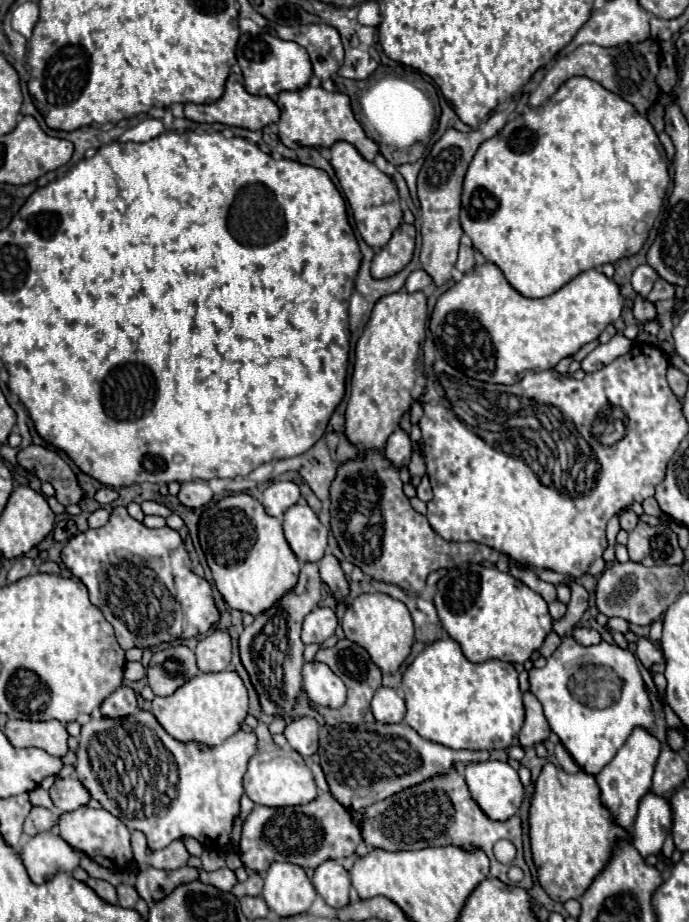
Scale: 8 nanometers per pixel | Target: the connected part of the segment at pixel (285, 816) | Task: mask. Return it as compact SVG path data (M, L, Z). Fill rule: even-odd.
M326 791L320 793L312 803L298 807L254 807L244 821L238 849L246 869L252 869L254 873L266 873L274 861L294 863L302 869L316 869L328 859L340 861L350 857L360 841L360 825L354 819L354 813L342 807Z

